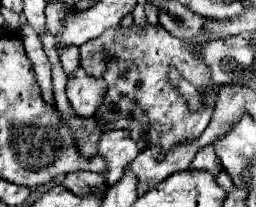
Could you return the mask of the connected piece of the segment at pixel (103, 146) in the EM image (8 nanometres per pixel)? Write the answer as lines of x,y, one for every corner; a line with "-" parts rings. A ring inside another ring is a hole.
128,130
104,132
98,142
98,156
108,166
106,172
102,174
106,186
112,186
124,174
124,166
130,164
130,160
134,160
134,156
138,156
138,152
142,150
144,144
132,142

